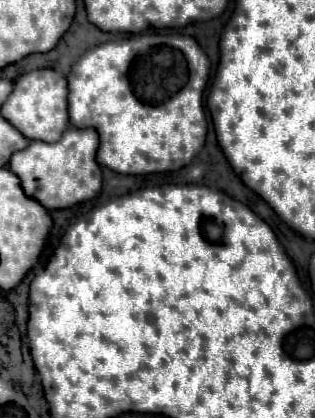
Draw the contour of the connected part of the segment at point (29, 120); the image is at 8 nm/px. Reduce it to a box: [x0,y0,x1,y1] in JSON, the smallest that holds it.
[1,69,69,141]

